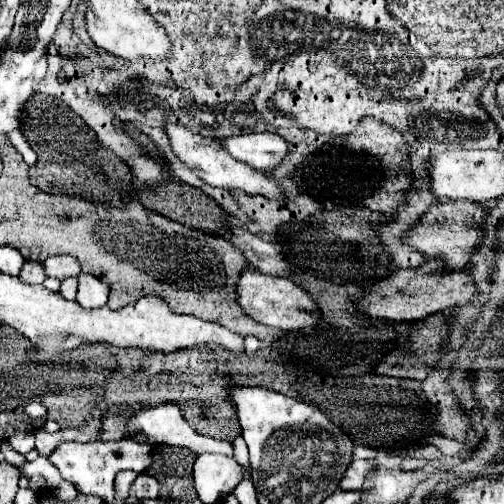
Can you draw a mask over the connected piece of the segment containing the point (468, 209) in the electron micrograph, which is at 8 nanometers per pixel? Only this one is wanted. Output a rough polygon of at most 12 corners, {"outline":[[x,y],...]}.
{"outline":[[437,202],[403,244],[463,270],[481,244],[485,206]]}

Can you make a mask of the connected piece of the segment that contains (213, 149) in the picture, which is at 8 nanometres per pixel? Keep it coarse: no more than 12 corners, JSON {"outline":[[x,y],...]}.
{"outline":[[167,124],[173,154],[205,184],[283,200],[263,170],[221,142]]}

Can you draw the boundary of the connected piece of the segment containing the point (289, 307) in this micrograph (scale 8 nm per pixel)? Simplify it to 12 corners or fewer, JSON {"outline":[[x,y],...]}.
{"outline":[[239,272],[237,304],[259,324],[313,328],[311,296],[287,278]]}

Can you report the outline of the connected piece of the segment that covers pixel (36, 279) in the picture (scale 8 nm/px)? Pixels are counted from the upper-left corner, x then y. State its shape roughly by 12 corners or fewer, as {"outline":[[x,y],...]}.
{"outline":[[25,262],[17,278],[41,284],[45,276],[39,262]]}

